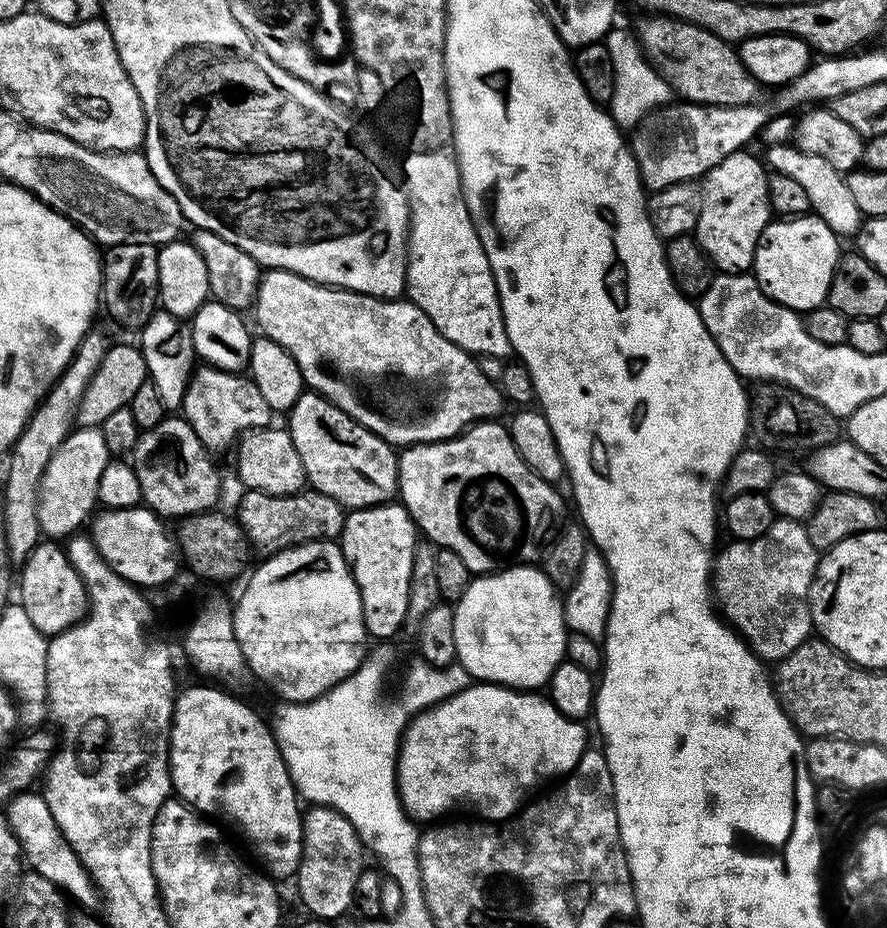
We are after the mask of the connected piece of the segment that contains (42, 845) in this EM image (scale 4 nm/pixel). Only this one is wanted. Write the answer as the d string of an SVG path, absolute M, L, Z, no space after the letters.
M32 790L23 791L15 796L6 805L6 815L14 834L20 839L20 850L27 867L33 872L37 872L42 878L50 878L57 888L63 890L69 897L72 896L80 904L85 904L85 909L92 910L95 904L98 904L98 892L89 876L80 864L80 859L76 856L76 851L66 842L62 830L58 830L58 822L54 822L54 814L50 814L50 806L46 806L43 795L36 796Z

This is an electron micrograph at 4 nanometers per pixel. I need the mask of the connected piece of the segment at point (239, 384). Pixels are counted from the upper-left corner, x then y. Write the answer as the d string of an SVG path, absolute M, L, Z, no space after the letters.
M211 366L200 367L193 371L188 381L182 416L206 449L213 453L220 452L227 444L235 445L249 430L261 429L271 421L268 419L273 419L273 410L262 398L258 386L247 375Z

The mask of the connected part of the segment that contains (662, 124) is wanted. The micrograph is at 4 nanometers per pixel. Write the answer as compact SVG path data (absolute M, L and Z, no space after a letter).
M685 103L684 108L664 106L646 115L642 123L631 133L630 147L636 158L636 165L640 171L640 178L649 193L660 192L675 184L687 184L703 177L722 158L741 151L753 139L759 137L760 129L768 121L769 109L759 108L759 103L739 104L738 106L718 106L713 108L707 104Z

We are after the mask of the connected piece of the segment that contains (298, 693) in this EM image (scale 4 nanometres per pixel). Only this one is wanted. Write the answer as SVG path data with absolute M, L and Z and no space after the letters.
M307 540L304 544L296 544L293 548L287 548L281 552L276 552L273 556L261 559L260 565L256 568L256 573L248 580L248 585L244 588L244 593L240 596L236 608L231 613L233 632L236 635L238 646L244 655L247 664L247 671L253 676L256 675L266 687L272 692L277 692L284 702L293 704L305 704L307 700L316 700L324 692L334 687L338 682L342 682L351 672L356 671L366 659L364 653L364 611L362 610L362 598L358 586L354 582L352 572L348 568L348 563L344 557L344 552L340 549L336 540Z

